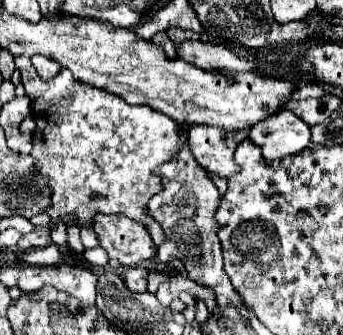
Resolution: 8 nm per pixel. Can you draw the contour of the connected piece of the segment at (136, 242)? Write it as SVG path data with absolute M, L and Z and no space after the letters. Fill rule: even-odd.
M100 213L94 217L94 231L100 247L106 249L110 259L118 259L120 265L138 265L140 261L154 259L158 253L146 227L126 215Z

